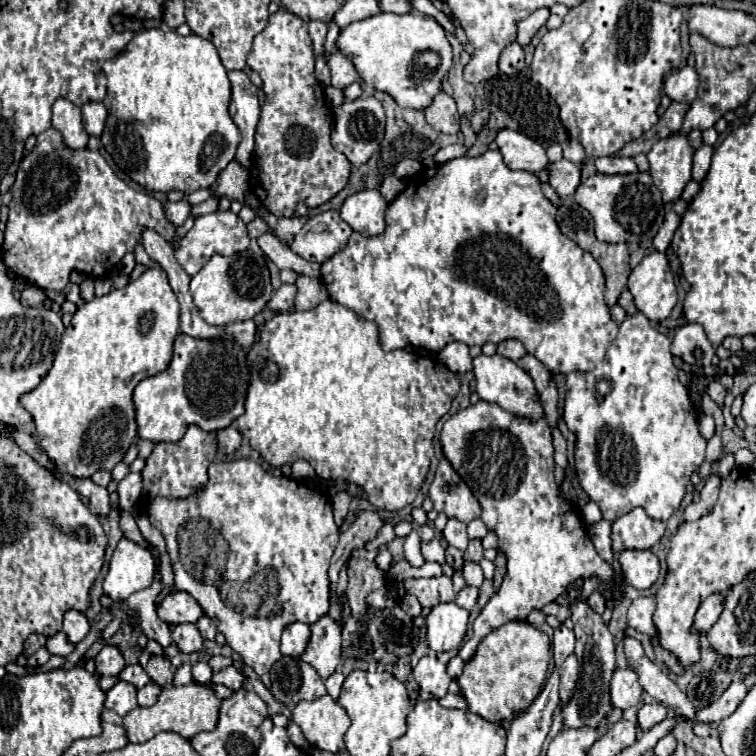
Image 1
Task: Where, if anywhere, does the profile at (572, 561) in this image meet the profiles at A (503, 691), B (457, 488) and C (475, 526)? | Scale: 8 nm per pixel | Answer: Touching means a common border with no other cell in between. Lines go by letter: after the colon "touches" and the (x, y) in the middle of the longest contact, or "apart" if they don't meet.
A: touches (489, 632)
B: touches (465, 483)
C: touches (484, 523)

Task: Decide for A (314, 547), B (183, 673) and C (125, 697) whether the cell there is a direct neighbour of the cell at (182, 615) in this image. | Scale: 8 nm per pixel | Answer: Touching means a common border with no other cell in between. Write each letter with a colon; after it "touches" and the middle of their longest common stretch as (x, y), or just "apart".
A: touches (192, 596)
B: apart
C: apart

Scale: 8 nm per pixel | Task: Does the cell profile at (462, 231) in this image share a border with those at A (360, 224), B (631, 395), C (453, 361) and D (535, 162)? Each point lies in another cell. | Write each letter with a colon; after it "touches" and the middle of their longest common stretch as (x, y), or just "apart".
A: touches (380, 233)
B: touches (602, 359)
C: touches (453, 341)
D: touches (511, 168)

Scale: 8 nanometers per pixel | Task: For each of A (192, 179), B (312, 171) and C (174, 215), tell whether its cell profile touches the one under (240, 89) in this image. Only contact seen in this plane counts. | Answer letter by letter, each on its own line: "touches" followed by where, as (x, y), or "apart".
A: touches (231, 116)
B: touches (254, 135)
C: apart

